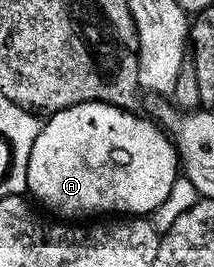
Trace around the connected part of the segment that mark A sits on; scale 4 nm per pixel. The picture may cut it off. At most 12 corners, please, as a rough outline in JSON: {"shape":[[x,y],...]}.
{"shape":[[107,103],[41,124],[24,187],[59,216],[146,217],[180,176],[153,119]]}

